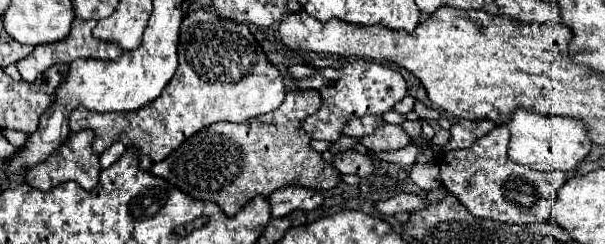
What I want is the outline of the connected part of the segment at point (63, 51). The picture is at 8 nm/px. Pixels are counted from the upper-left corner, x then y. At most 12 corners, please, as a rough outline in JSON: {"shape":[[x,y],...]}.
{"shape":[[75,18],[67,38],[39,44],[17,62],[33,82],[53,64],[113,60],[119,46],[95,38],[93,20]]}

